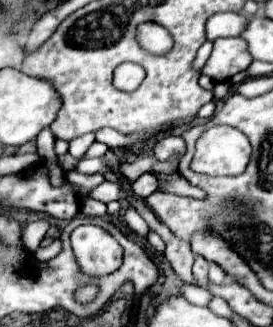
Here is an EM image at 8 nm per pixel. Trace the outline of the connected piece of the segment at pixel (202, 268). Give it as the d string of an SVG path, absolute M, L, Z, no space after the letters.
M196 256L192 274L194 274L194 284L200 288L206 288L206 284L208 284L208 262L204 262L204 258Z

